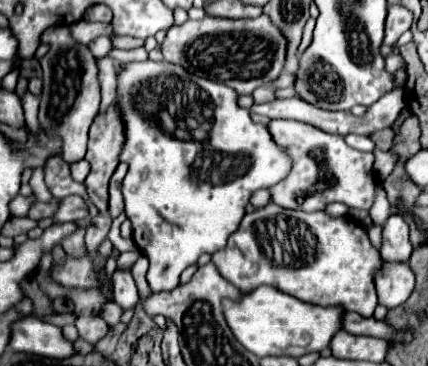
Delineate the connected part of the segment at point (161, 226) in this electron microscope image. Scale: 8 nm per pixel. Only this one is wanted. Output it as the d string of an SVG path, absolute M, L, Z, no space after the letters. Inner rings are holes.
M144 61L144 63L128 63L122 71L118 71L118 105L122 105L122 115L126 119L126 147L122 149L122 157L120 161L126 161L130 165L124 183L122 183L122 195L124 195L124 203L126 203L126 217L132 221L132 239L136 243L136 247L140 249L142 255L148 257L150 261L150 269L148 269L148 283L154 291L172 291L174 287L178 287L180 281L180 273L194 265L198 261L198 257L202 253L214 253L218 249L222 249L228 241L228 237L238 229L240 219L244 217L244 209L248 205L250 195L256 189L270 189L274 187L278 181L282 181L282 177L286 177L286 173L290 171L290 157L286 153L282 153L282 149L278 151L278 147L274 145L268 129L262 123L254 123L250 119L250 111L238 107L236 103L236 93L234 89L226 87L226 85L218 85L216 81L206 81L200 77L190 77L190 73L186 73L186 69L182 69L180 65L170 65L166 61L162 63L154 63L154 61Z

